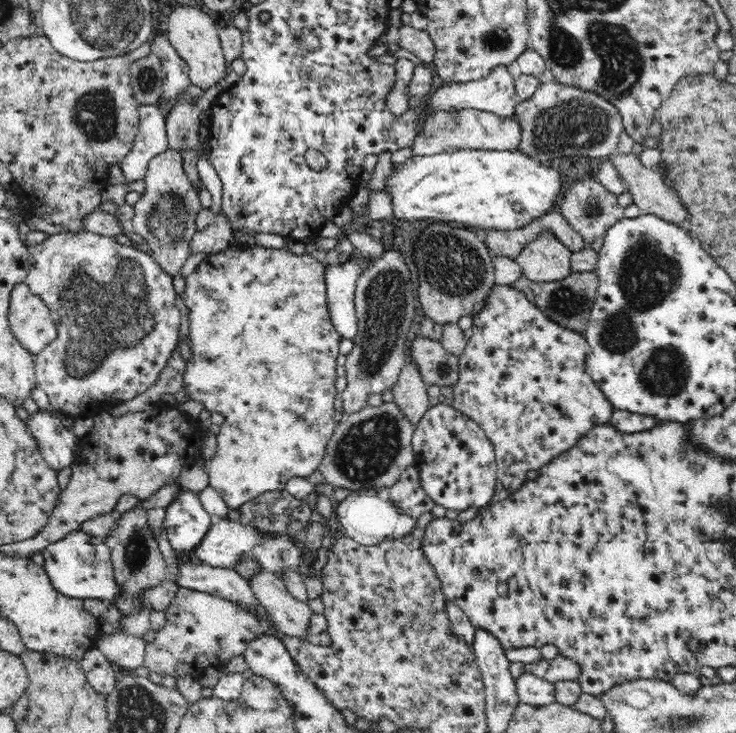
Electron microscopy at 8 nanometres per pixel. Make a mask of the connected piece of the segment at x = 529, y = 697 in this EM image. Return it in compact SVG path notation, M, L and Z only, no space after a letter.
M522 673L515 681L520 703L538 708L557 702L555 686L551 682L530 673Z

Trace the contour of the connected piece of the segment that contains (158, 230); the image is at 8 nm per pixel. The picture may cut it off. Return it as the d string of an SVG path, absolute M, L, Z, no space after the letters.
M174 150L158 154L150 162L143 180L145 190L133 206L134 216L128 222L129 235L148 245L150 256L172 277L175 291L181 295L185 286L181 270L192 254L191 241L200 231L196 217L204 207L198 189L183 170L182 156Z

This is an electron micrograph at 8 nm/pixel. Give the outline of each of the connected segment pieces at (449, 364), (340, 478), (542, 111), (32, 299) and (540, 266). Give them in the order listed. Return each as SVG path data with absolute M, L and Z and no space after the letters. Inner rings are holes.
M418 336L411 349L413 361L428 386L453 386L460 380L459 357L448 352L441 341Z
M395 402L376 407L368 405L344 418L334 429L319 466L326 487L364 492L368 488L394 486L406 467L417 462L412 446L415 428L416 423L410 422Z
M558 82L540 83L532 98L528 102L521 102L512 118L518 119L522 127L522 142L517 150L540 163L546 163L548 156L592 156L592 160L599 163L599 160L602 161L602 156L610 158L617 153L617 144L624 130L622 116L618 108L610 105L610 102L592 92L585 92Z
M25 282L18 283L10 293L8 318L14 336L32 356L58 336L48 305Z
M550 232L536 236L515 258L523 275L534 282L552 282L573 272L572 251L562 245Z

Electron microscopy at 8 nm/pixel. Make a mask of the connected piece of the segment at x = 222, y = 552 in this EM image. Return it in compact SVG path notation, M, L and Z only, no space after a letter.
M224 518L217 524L211 524L208 532L204 534L202 542L198 542L192 550L180 550L178 552L181 562L194 563L194 565L208 565L211 567L232 569L238 564L242 554L249 554L264 569L278 575L280 570L300 570L300 564L304 562L300 547L296 547L290 536L270 535L261 533L254 527L246 527L245 522L235 522Z

